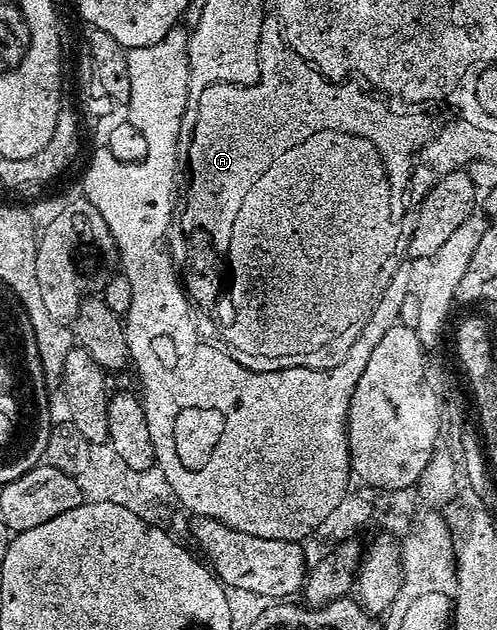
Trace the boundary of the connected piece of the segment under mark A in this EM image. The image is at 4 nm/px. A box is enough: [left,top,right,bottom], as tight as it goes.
[167,29,423,371]

